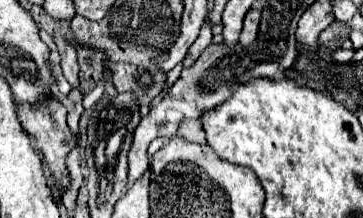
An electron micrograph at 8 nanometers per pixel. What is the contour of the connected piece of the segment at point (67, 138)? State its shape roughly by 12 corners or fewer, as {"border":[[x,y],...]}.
{"border":[[55,98],[33,108],[17,104],[19,122],[35,136],[51,180],[71,186],[67,156],[77,136]]}

